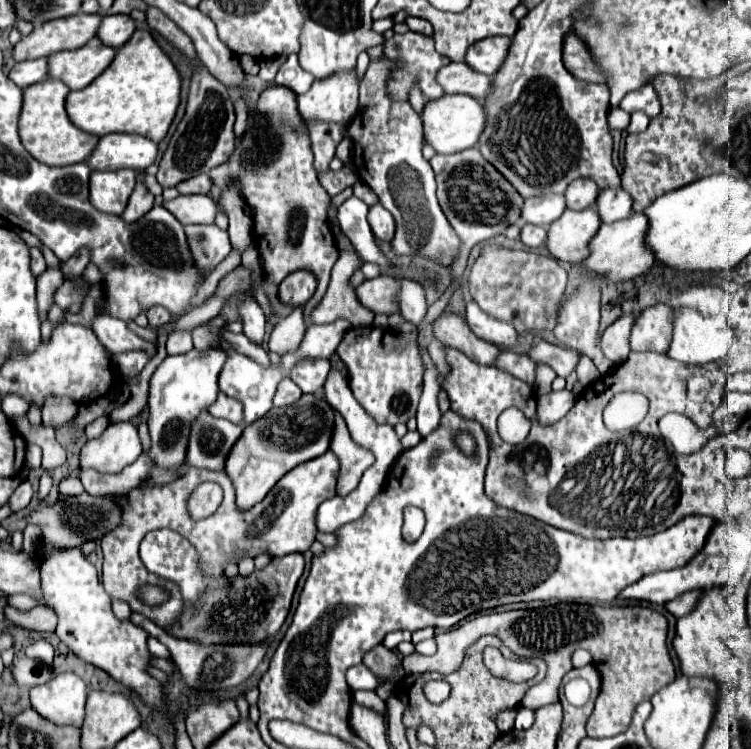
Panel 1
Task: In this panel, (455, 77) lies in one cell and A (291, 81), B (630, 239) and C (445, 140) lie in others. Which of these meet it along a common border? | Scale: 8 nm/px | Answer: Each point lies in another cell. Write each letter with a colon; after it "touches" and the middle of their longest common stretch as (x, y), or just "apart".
A: apart
B: apart
C: touches (466, 95)

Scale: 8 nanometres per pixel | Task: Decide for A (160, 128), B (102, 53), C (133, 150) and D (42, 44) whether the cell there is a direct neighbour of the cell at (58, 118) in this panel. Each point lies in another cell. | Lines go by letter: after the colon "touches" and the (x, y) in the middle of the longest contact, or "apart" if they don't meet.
A: touches (73, 122)
B: touches (60, 80)
C: touches (93, 149)
D: apart

